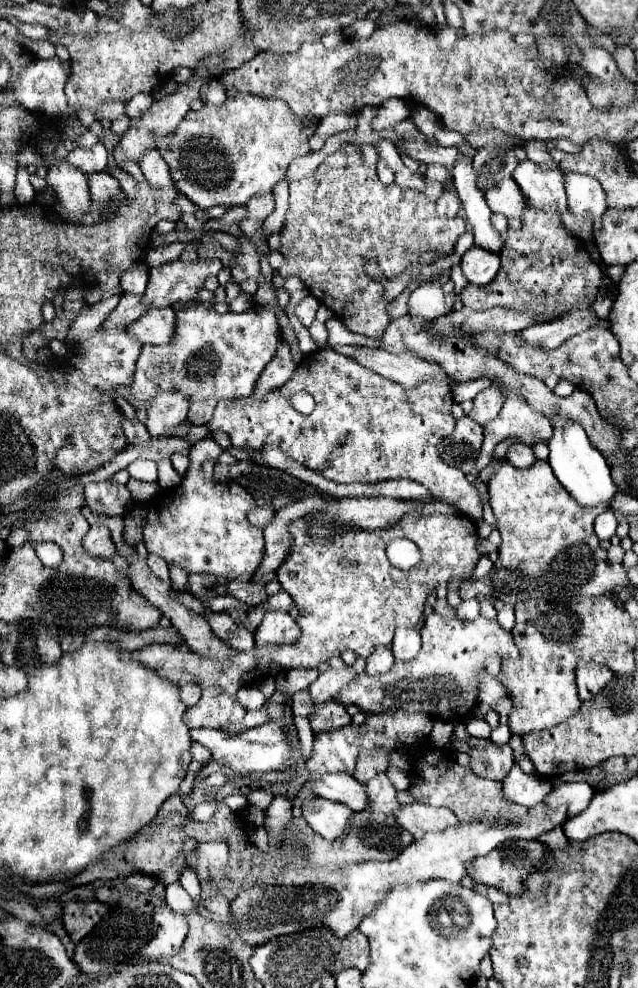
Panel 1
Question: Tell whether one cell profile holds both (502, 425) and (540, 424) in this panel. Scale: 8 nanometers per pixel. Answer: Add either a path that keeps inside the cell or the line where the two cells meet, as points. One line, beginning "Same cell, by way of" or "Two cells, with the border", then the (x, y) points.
Same cell, by way of (522, 419)

